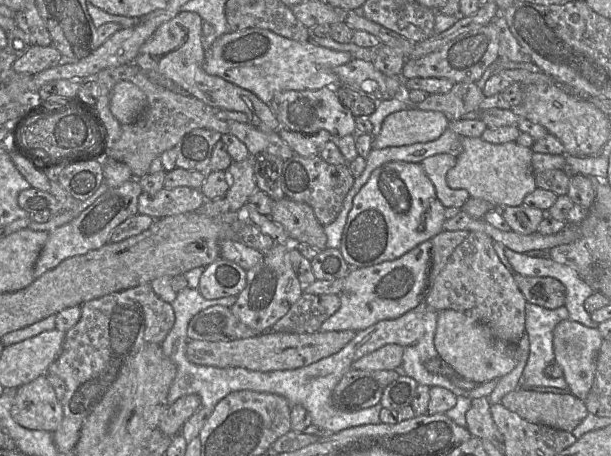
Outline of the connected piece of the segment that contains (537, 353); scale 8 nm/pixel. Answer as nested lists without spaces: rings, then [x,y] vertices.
[[[526,302],[525,333],[529,338],[529,356],[519,380],[519,387],[522,389],[532,387],[567,389],[563,377],[547,378],[544,375],[545,367],[554,362],[553,330],[559,322],[566,319],[569,319],[569,313],[565,306],[550,310]]]

